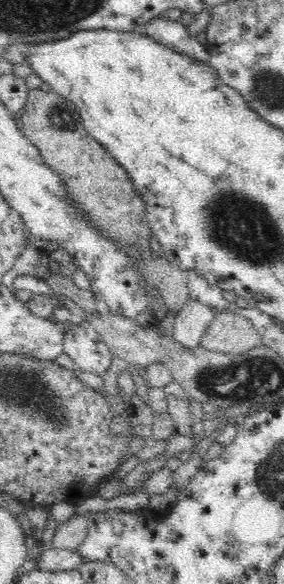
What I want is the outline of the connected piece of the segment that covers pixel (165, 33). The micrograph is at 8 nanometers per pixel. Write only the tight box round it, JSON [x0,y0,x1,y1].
[140,16,209,62]

